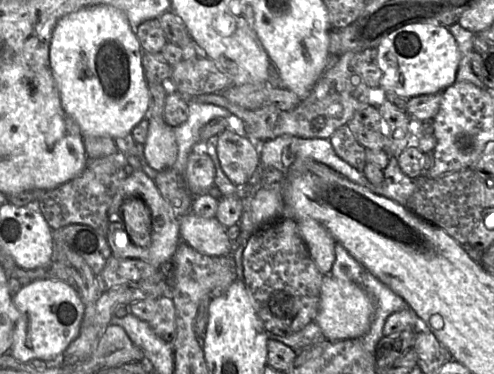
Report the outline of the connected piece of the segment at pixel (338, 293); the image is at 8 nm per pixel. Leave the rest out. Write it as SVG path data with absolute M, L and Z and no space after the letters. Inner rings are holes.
M331 274L323 276L315 322L321 328L326 339L337 341L363 337L371 326L374 312L372 300L355 282L341 280Z

